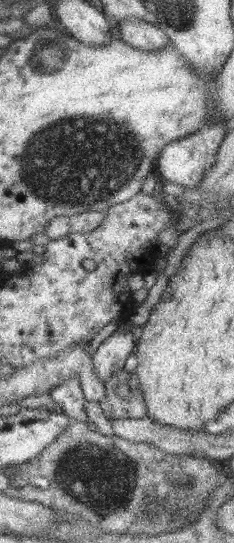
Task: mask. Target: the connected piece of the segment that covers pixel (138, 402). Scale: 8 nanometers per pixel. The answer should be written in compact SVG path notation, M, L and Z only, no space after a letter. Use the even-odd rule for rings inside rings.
M123 368L118 374L104 380L105 396L100 405L107 418L145 418L148 416L145 397L138 376L134 371ZM121 383L129 383L132 391L129 398L116 395L115 387Z

